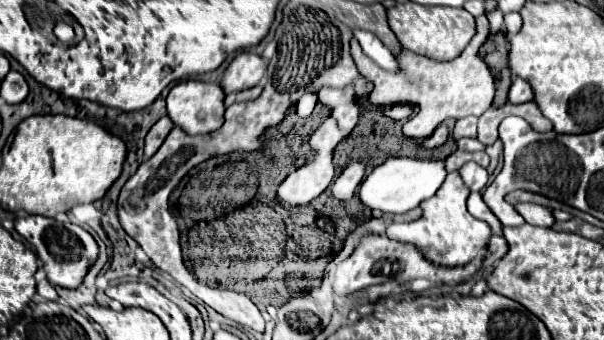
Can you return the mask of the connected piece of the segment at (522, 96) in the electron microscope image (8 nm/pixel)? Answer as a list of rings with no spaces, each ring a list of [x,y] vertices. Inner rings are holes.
[[[517,77],[511,85],[511,91],[509,91],[509,101],[511,103],[527,103],[533,99],[533,89],[527,81],[523,81],[521,77]]]

